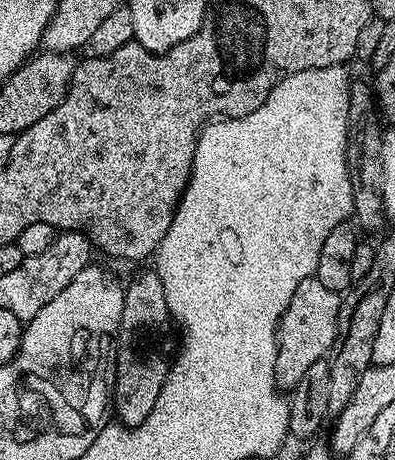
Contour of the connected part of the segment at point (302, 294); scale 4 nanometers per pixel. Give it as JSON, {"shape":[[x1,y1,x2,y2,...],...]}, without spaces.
{"shape":[[316,275,299,283,295,295,291,295,291,303,287,303,287,311,281,317,281,326,277,328,278,386,296,387,307,367,328,354,337,334,341,299,342,294,323,287]]}

